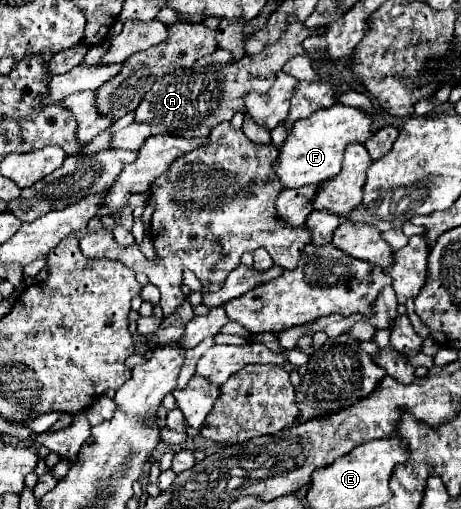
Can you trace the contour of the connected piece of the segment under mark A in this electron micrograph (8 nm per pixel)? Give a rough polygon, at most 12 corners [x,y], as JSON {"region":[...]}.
{"region":[[318,30],[284,36],[240,62],[216,50],[156,82],[134,110],[154,132],[206,138],[268,92]]}

